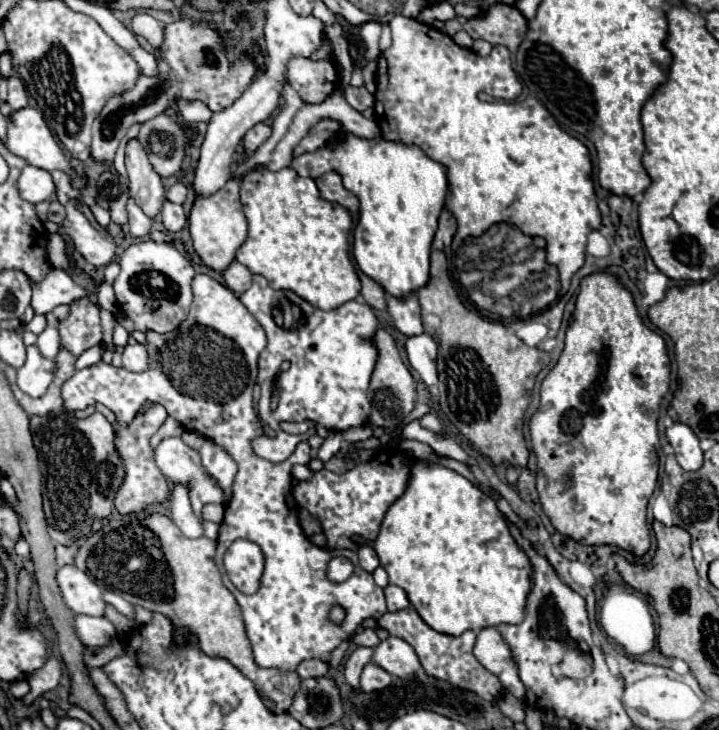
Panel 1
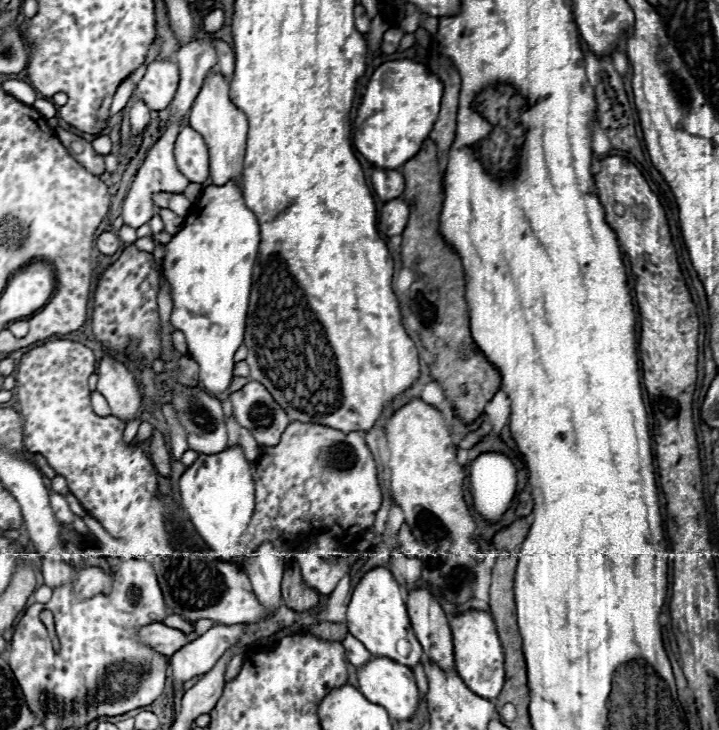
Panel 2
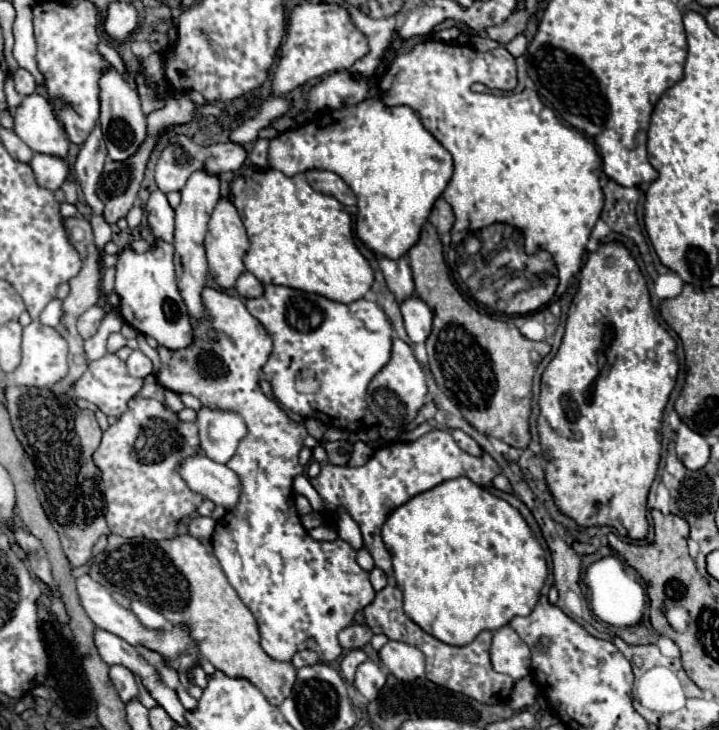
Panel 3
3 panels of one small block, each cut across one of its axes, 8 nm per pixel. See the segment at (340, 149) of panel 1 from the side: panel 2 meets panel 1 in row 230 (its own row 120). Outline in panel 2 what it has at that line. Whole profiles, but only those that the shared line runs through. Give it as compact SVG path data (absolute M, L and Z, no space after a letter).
M412 58L390 60L378 66L368 82L366 94L358 106L354 120L354 146L376 168L400 168L408 158L416 156L428 138L440 110L442 82L436 74Z

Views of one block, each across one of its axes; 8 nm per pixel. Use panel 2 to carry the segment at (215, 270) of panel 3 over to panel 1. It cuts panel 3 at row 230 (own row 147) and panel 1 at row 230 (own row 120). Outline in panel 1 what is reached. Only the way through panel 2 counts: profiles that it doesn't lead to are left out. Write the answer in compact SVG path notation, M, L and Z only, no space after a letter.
M230 178L226 182L224 188L220 188L216 194L208 196L208 198L196 198L190 218L188 218L188 228L194 240L194 250L196 254L202 258L202 262L216 270L216 272L224 272L224 268L228 268L228 264L234 260L236 250L240 248L240 244L244 244L246 236L248 236L248 228L246 228L246 216L242 212L242 204L240 204L240 180L242 178Z

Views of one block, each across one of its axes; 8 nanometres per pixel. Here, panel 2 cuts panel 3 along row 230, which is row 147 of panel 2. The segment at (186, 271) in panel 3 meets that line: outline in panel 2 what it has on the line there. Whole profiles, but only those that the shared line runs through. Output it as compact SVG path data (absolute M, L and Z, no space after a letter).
M184 126L180 130L174 154L180 172L190 182L202 184L208 178L208 150L202 136L196 130L192 130L190 126Z

